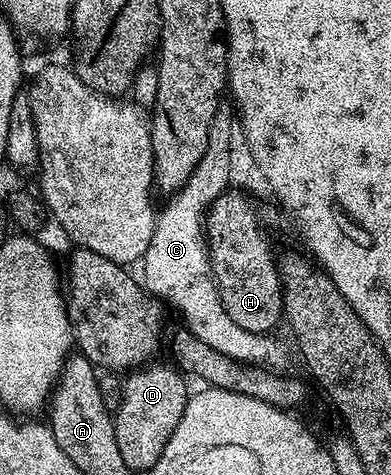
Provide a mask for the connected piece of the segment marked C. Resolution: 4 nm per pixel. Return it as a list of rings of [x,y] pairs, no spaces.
[[[223,102],[217,107],[211,122],[209,145],[199,158],[199,166],[191,170],[191,178],[178,191],[168,197],[165,209],[160,209],[151,246],[147,246],[140,261],[140,279],[151,296],[157,297],[182,316],[184,327],[192,331],[197,339],[211,346],[211,349],[225,354],[227,358],[239,360],[245,365],[279,366],[285,360],[285,352],[269,334],[243,330],[237,325],[223,306],[213,277],[209,261],[209,241],[205,239],[205,214],[209,205],[221,192],[230,187],[229,175],[233,172],[233,128],[235,132],[235,108],[232,103]]]

